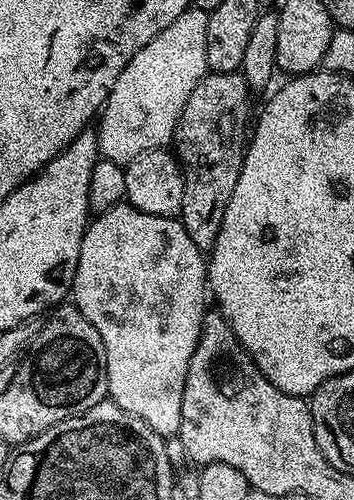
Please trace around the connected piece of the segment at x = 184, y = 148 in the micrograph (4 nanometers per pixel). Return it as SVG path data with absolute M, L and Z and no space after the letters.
M241 72L207 73L206 77L200 80L200 84L192 88L192 96L188 96L188 104L184 104L184 112L180 112L178 127L174 129L172 150L181 165L184 179L184 204L180 221L188 236L192 236L192 244L196 244L196 248L204 252L214 249L220 224L224 224L228 200L232 200L232 192L236 192L236 180L240 180L242 159L248 145L248 127L252 122L250 96L252 89Z

